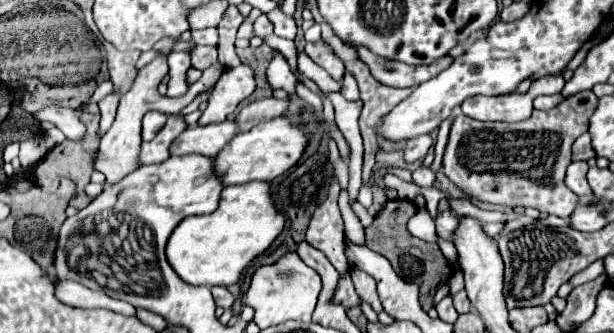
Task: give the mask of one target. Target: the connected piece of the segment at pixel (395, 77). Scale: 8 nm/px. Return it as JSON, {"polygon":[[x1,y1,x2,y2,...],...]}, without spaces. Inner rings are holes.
{"polygon":[[352,46,352,48,358,52,358,60,362,60,370,68,370,74,380,84,390,86,390,88,418,86,418,84,434,78,436,74,440,74,444,68,448,68,452,64,452,58,447,55,436,62,432,62,432,64,428,64,428,66,410,66,404,62,380,58,378,54,364,50,364,46]]}

